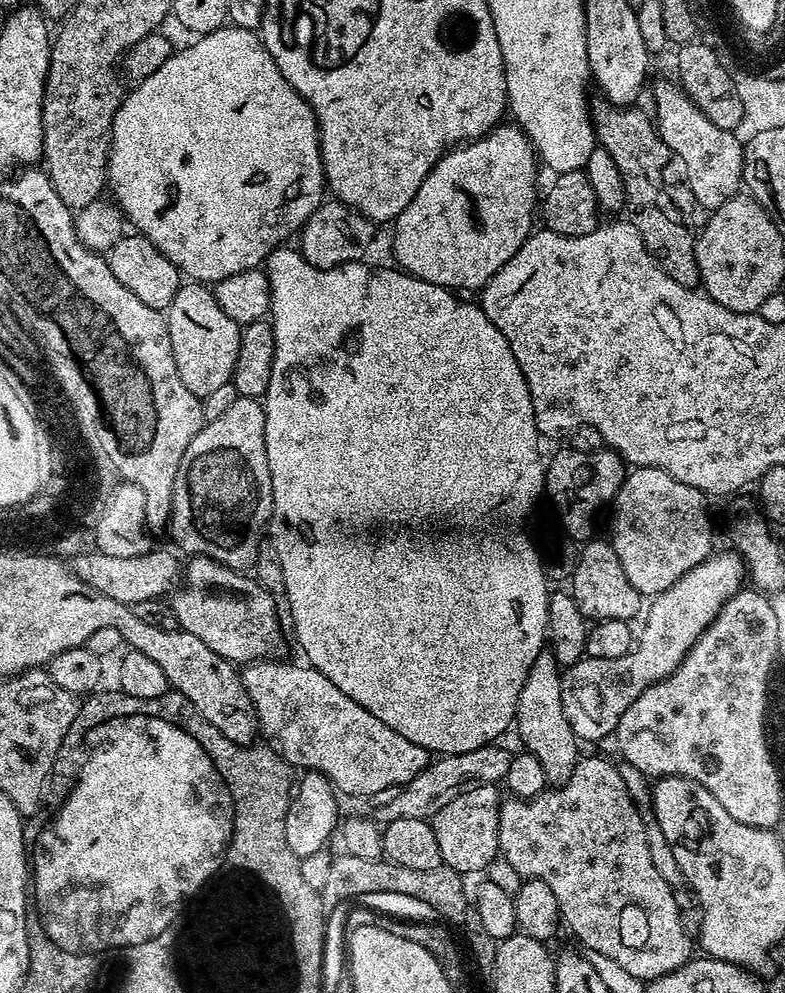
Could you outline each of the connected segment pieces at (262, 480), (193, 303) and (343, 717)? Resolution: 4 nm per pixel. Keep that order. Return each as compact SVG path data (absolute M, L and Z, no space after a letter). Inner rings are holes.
M237 396L234 406L229 406L219 418L207 421L200 433L186 446L186 454L182 454L182 462L178 466L178 478L174 478L174 490L172 491L172 518L170 521L170 533L176 539L176 544L182 551L188 552L189 557L208 556L217 560L219 564L225 564L228 568L248 570L256 563L258 546L261 539L266 536L266 529L272 519L272 483L270 482L270 466L266 462L266 414L264 405L260 400L251 400L245 396Z
M199 282L181 283L178 294L174 294L174 302L170 302L166 309L166 319L170 330L170 346L174 350L174 366L178 366L178 378L182 378L190 394L203 398L221 386L232 383L234 362L238 362L241 325L236 324L234 318L229 318L222 306L218 306L215 291L209 285Z
M265 658L258 661L253 661L249 665L245 665L241 669L241 680L244 688L247 690L248 697L251 698L251 702L255 707L257 723L261 730L262 736L265 736L265 743L267 747L275 750L275 752L283 758L289 765L298 770L317 771L323 773L327 777L333 787L341 795L354 796L356 798L371 799L378 794L381 790L390 788L401 788L410 783L413 778L424 770L429 763L431 763L431 753L425 750L424 747L418 746L417 743L410 742L408 738L402 737L402 734L398 734L396 730L386 725L386 722L381 722L374 714L370 713L364 706L358 705L349 695L343 694L342 690L339 690L338 686L334 682L330 681L330 678L326 678L324 674L311 666L303 666L300 668L292 664L282 664L272 658Z

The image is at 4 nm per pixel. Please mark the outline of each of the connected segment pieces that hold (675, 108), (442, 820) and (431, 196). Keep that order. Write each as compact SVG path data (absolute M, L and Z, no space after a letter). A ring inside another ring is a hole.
M660 80L652 88L652 96L656 99L655 127L669 153L680 159L693 198L705 210L717 208L741 191L744 183L744 144L736 132L714 126L714 122L707 120L702 110L694 106L679 83L669 80Z
M495 784L478 786L478 790L458 794L454 802L442 806L442 810L438 810L438 814L432 817L430 823L434 838L438 838L438 851L441 852L446 867L461 874L483 873L500 856L498 822L502 795L499 791L501 789Z
M512 122L501 123L479 140L449 151L394 221L395 263L411 276L449 290L483 289L533 231L532 216L534 220L538 208L536 168L538 157L531 140Z

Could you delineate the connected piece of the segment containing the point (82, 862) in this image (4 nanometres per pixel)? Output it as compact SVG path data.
M136 716L133 719L114 720L111 724L105 724L103 728L92 732L91 737L91 742L94 744L92 750L94 760L88 767L89 772L84 774L84 780L81 780L80 786L68 801L59 821L49 824L41 834L39 843L34 848L34 859L30 864L30 884L34 889L35 907L36 904L40 907L40 913L38 913L40 924L46 926L55 935L55 940L64 945L64 948L75 950L100 948L107 944L135 943L138 945L154 939L155 936L160 936L162 930L175 924L181 913L185 911L184 903L196 891L199 893L221 871L224 853L227 852L228 844L232 840L232 826L236 822L236 809L232 803L232 795L222 774L218 774L206 750L202 750L197 740L178 725L158 717Z

